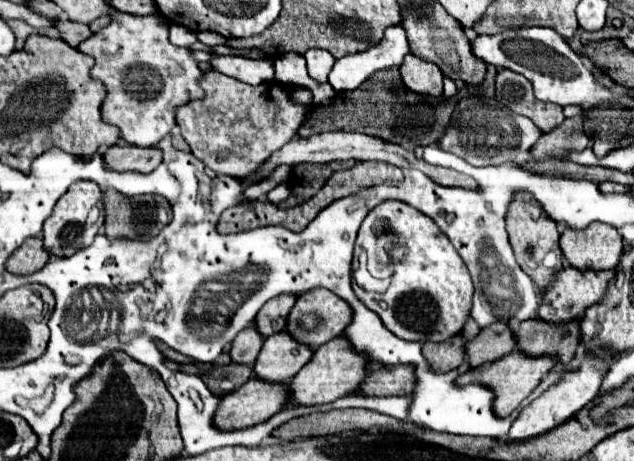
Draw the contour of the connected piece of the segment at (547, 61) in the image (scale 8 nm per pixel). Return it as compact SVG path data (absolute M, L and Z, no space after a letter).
M521 27L497 35L477 35L475 41L471 41L471 45L473 53L485 63L523 73L533 83L535 97L541 101L551 101L561 107L579 103L583 109L589 109L597 105L605 107L605 101L615 97L613 93L603 93L603 89L595 85L595 79L591 77L591 71L585 67L583 57L577 51L573 51L555 29Z

